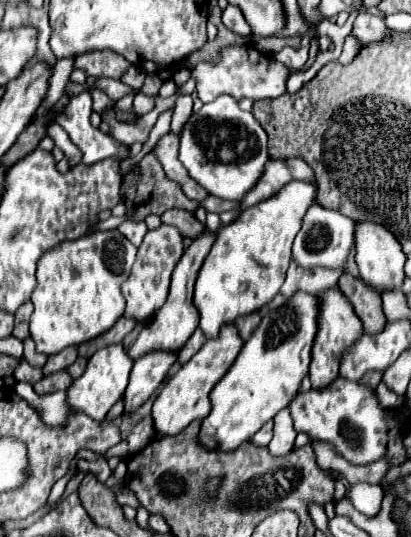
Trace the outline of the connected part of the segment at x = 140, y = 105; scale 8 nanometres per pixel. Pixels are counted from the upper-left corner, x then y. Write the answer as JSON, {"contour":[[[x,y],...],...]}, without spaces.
{"contour":[[[138,93],[136,97],[134,97],[134,109],[136,109],[136,113],[138,115],[144,115],[144,113],[148,113],[148,111],[152,111],[154,107],[156,107],[156,95],[154,97],[148,97],[148,95],[144,95],[144,93]]]}

